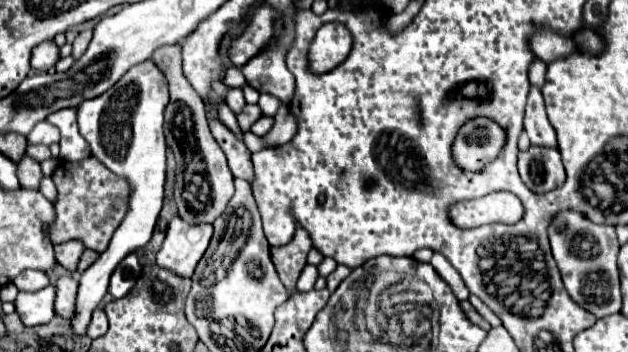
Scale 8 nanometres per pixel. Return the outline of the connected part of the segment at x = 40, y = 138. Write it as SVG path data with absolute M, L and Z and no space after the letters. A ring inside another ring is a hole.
M38 122L38 126L34 126L34 130L26 136L26 140L30 144L52 144L60 140L60 132L56 126L48 122Z

